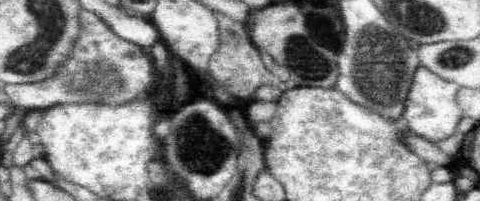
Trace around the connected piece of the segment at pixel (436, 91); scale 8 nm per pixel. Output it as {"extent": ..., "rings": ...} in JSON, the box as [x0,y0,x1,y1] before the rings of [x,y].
{"extent":[402,65,462,146],"rings":[[[422,65],[416,68],[402,114],[402,123],[413,133],[423,136],[437,145],[443,146],[457,136],[456,126],[462,120],[462,111],[457,103],[459,85],[440,78]]]}

